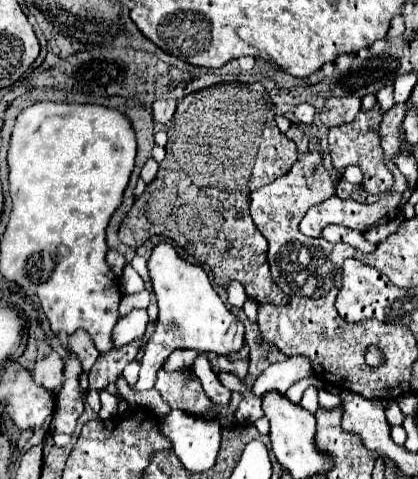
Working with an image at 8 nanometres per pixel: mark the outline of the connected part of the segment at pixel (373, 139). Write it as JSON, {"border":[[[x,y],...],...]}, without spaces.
{"border":[[[370,110],[360,112],[352,122],[330,128],[327,136],[329,153],[336,170],[342,172],[346,166],[360,166],[364,172],[362,186],[366,186],[368,194],[370,192],[384,192],[384,190],[392,188],[392,184],[394,184],[394,176],[384,164],[384,154],[382,154],[380,134],[378,134],[380,118],[382,116],[370,116]]]}

